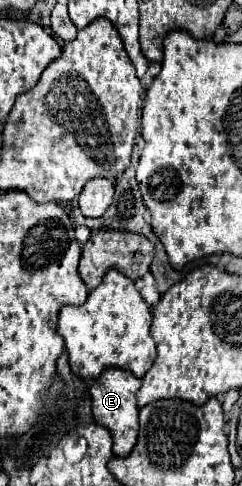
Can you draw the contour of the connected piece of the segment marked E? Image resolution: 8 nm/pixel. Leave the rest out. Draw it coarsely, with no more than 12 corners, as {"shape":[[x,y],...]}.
{"shape":[[105,369],[89,387],[93,419],[113,453],[137,443],[141,379]]}

